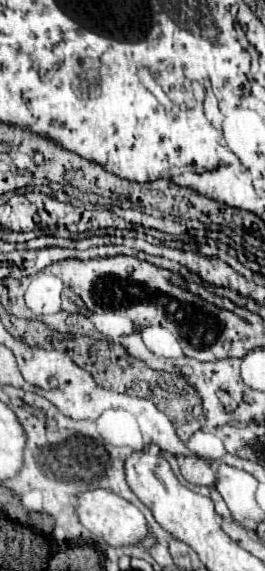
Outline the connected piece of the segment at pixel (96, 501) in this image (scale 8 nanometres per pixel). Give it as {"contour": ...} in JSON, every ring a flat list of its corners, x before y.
{"contour":[[89,490,87,494,81,494,77,504,77,514,81,524,91,534,103,538,109,546,135,546,149,534,149,524,143,512,125,498,111,494,111,490]]}

